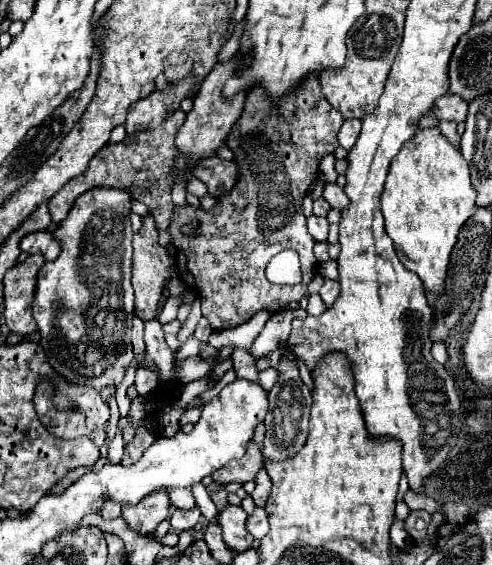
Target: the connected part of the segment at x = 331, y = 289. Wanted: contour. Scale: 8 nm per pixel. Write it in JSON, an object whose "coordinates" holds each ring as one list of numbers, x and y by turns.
{"coordinates":[[324,278,324,284,322,284,322,288,320,288,320,296,322,296,322,300,324,300,326,306,332,306,332,304,334,304,334,300,338,298,338,292,340,292,338,282]]}

